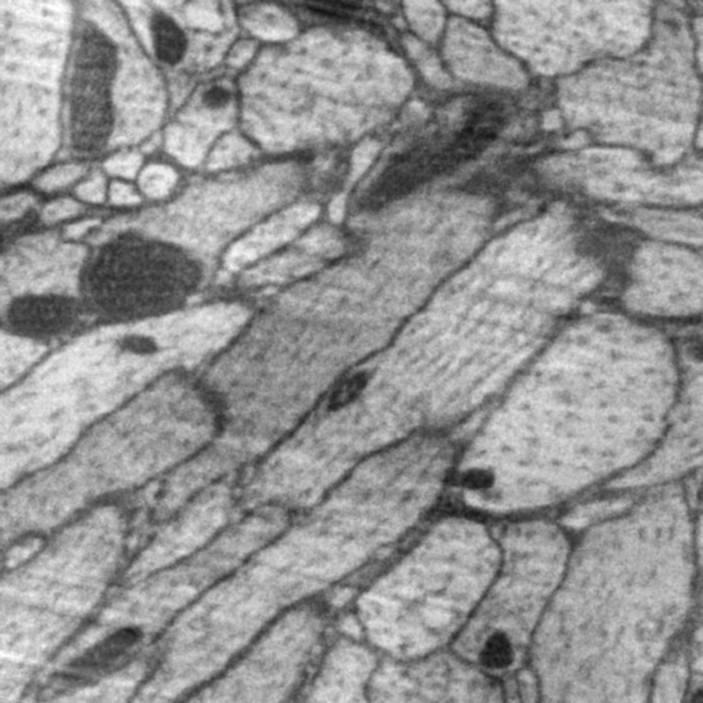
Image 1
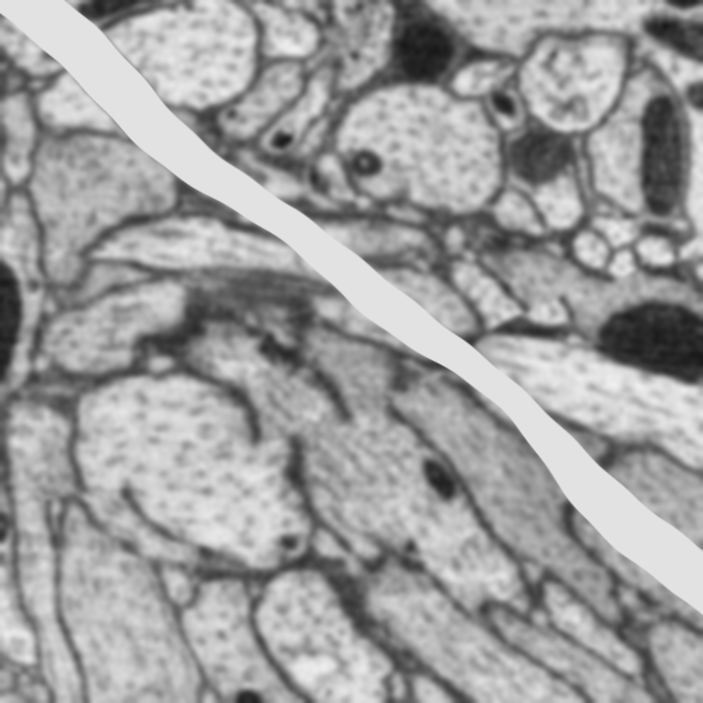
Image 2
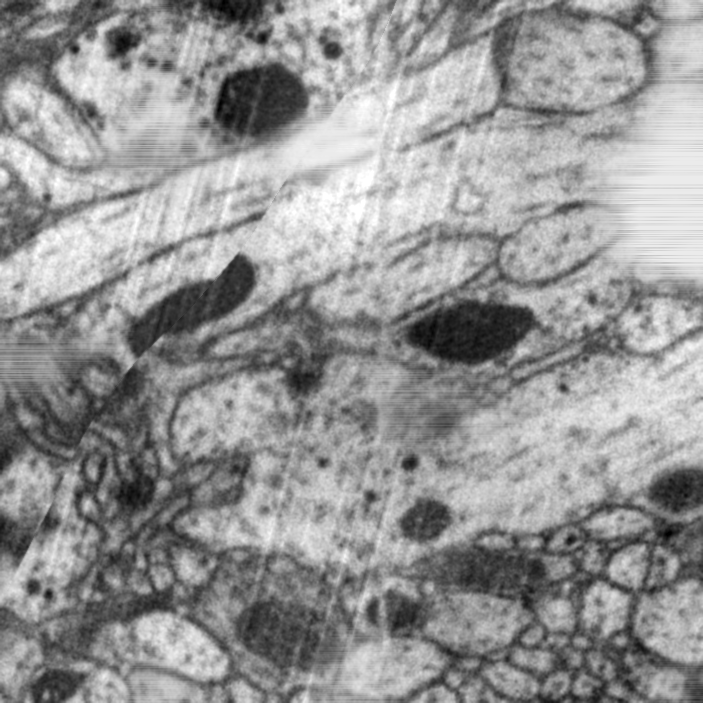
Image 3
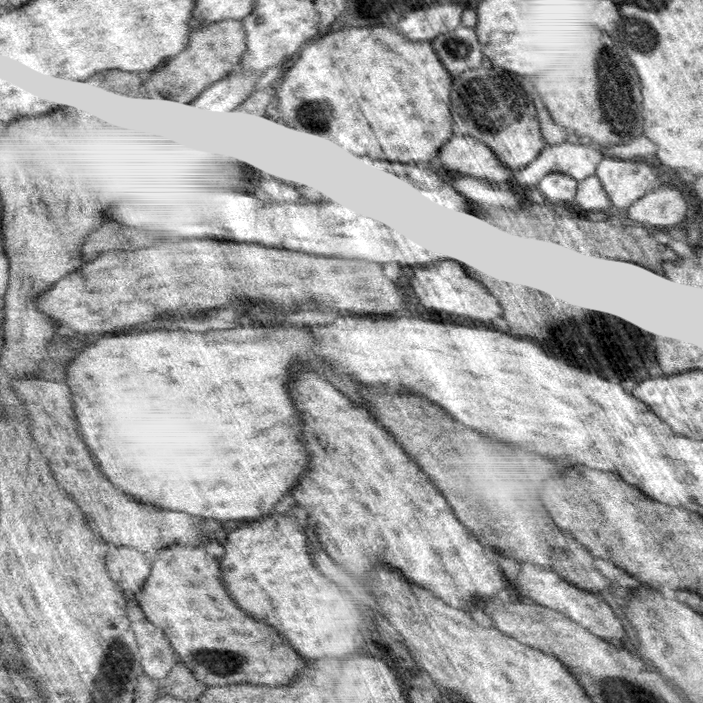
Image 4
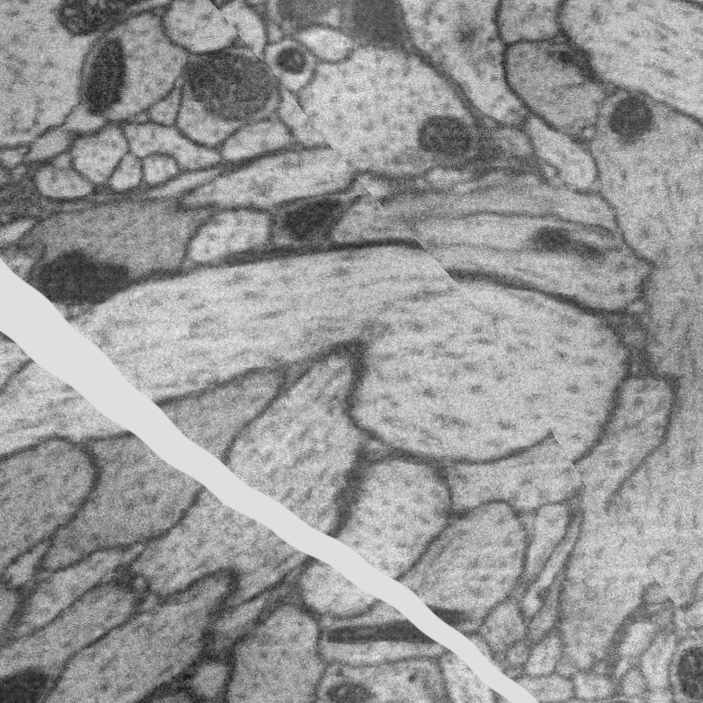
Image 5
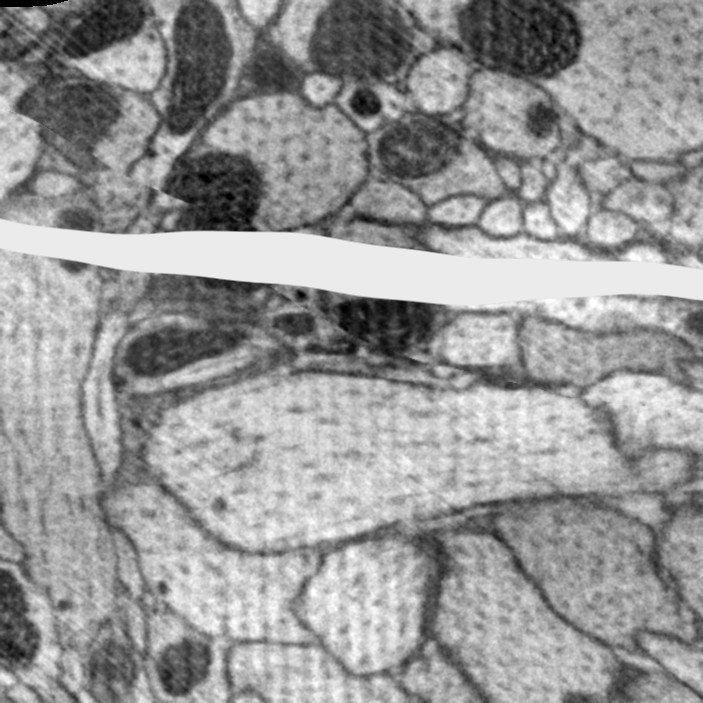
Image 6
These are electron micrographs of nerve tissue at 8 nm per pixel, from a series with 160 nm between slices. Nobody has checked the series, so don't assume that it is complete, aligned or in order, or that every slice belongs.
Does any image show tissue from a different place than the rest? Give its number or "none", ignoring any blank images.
3

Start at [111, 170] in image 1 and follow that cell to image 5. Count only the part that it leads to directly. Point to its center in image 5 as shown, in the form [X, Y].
[143, 139]

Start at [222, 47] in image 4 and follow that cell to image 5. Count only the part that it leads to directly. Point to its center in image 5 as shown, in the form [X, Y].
[547, 78]

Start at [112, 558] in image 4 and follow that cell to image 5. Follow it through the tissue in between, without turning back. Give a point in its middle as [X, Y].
[548, 521]

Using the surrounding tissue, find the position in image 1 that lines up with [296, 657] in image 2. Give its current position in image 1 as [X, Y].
[445, 592]

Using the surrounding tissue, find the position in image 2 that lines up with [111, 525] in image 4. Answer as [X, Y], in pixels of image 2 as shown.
[166, 556]

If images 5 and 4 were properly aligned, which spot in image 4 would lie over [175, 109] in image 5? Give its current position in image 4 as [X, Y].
[542, 132]

